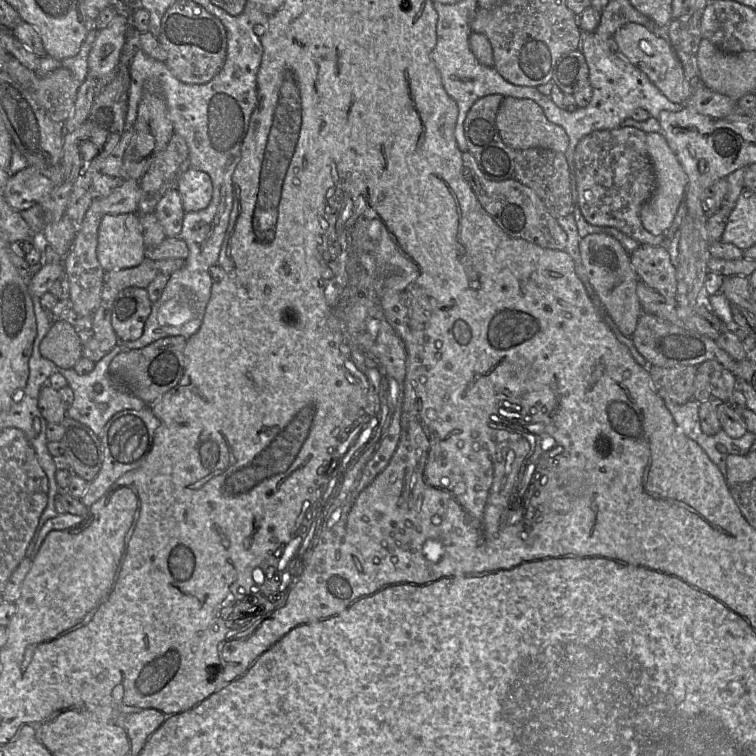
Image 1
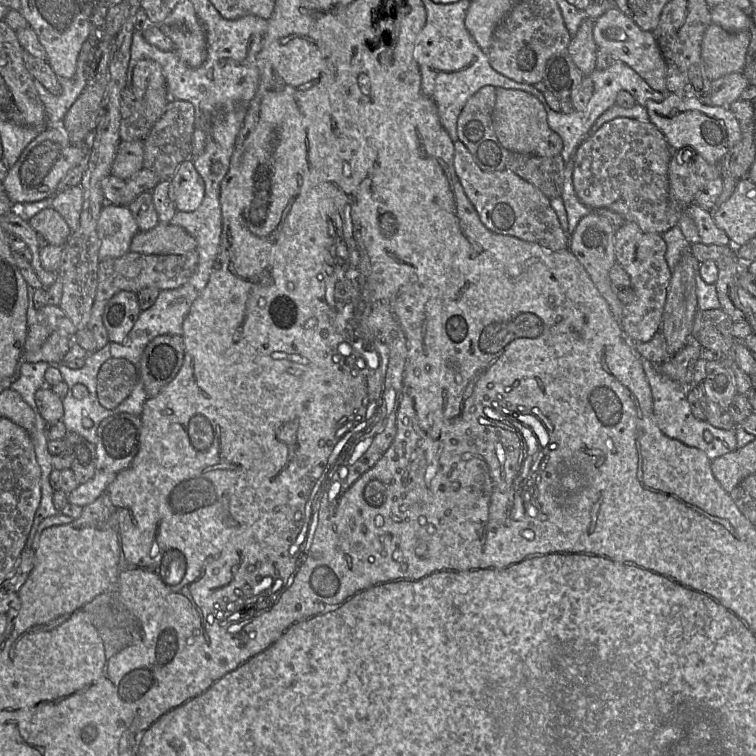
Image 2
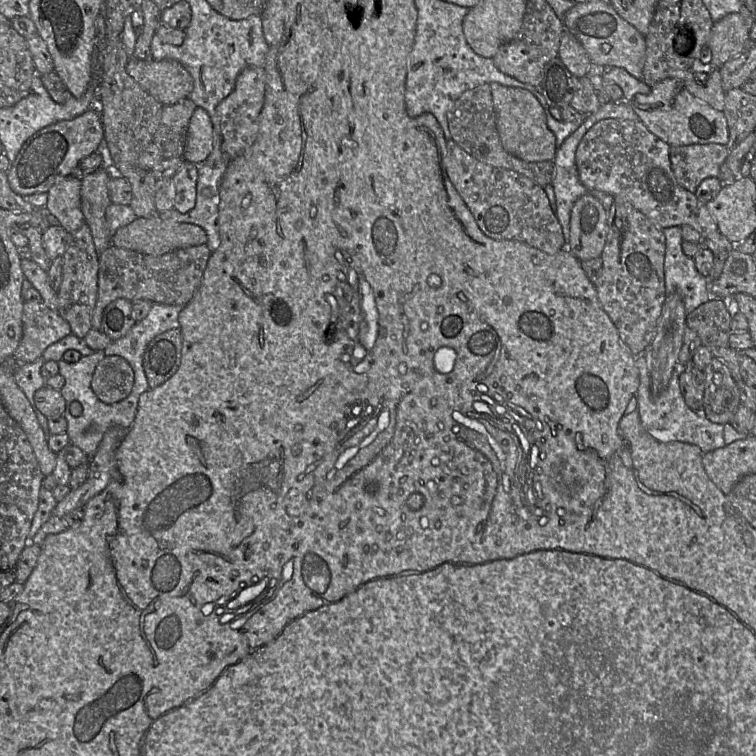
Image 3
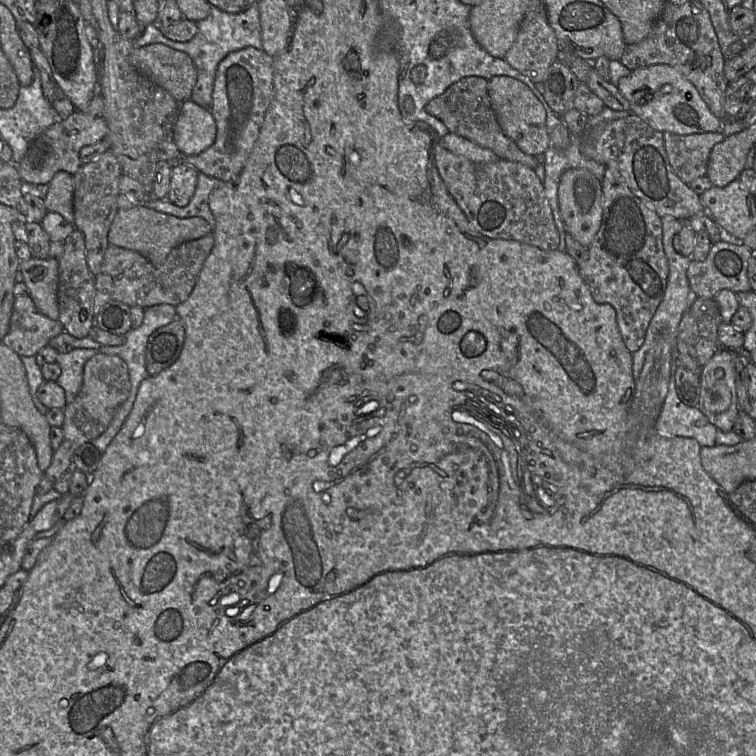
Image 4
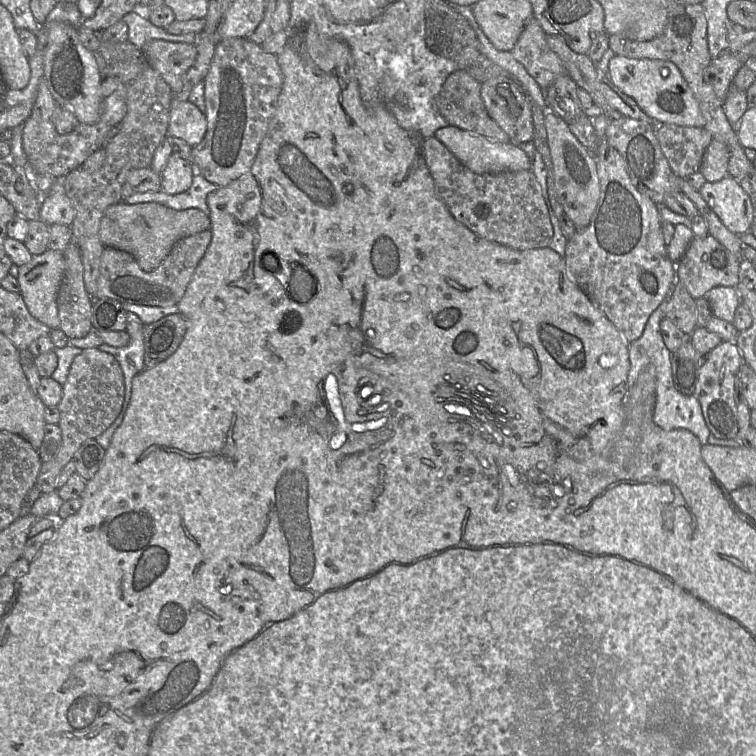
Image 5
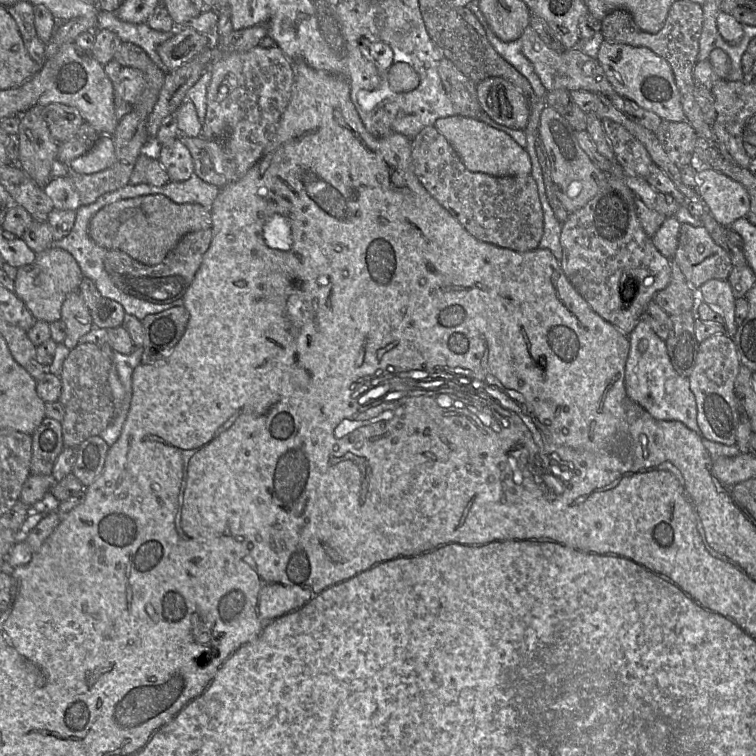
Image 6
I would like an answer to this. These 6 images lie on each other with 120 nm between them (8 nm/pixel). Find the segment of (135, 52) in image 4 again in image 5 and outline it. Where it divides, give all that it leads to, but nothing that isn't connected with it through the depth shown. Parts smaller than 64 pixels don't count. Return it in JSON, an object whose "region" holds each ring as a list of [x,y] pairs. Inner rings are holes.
{"region":[[[149,40],[141,50],[150,66],[160,74],[174,94],[181,92],[185,75],[197,57],[195,44]]]}

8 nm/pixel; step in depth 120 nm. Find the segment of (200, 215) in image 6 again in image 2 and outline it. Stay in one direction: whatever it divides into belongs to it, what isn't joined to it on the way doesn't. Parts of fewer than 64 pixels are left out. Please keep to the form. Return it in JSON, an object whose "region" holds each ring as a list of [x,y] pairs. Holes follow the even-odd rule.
{"region":[[[159,222],[153,229],[138,231],[130,251],[150,255],[180,255],[195,250],[196,240],[182,227]]]}

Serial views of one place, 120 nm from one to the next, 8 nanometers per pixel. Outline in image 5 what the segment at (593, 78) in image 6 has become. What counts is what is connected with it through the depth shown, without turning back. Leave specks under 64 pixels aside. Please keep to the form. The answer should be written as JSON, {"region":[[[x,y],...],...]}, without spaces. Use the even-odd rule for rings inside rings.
{"region":[[[533,17],[512,50],[514,57],[542,88],[566,73],[560,58],[549,47],[546,36],[539,21]]]}

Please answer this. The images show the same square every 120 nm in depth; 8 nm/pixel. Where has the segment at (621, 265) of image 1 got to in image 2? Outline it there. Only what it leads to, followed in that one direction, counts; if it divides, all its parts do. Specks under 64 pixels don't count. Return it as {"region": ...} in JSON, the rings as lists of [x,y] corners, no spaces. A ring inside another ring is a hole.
{"region":[[[591,210],[590,213],[581,218],[577,224],[569,238],[568,250],[571,251],[585,268],[599,293],[608,303],[614,318],[619,323],[624,305],[614,292],[609,277],[611,267],[616,264],[614,249],[615,230],[616,229],[606,217],[599,215],[595,210]]]}

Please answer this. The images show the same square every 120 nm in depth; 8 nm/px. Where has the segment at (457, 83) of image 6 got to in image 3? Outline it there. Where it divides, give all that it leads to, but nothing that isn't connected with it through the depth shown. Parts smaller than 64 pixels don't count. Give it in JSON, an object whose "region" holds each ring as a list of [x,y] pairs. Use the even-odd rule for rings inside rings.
{"region":[[[490,83],[478,85],[462,93],[448,111],[447,119],[452,139],[473,157],[486,164],[521,173],[542,188],[552,183],[555,174],[553,161],[525,161],[504,149],[496,125]]]}

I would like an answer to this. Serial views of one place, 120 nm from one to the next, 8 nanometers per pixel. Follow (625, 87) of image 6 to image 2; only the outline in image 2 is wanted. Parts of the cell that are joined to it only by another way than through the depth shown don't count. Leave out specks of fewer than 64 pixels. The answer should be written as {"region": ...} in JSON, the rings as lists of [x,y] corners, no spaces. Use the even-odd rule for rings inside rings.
{"region":[[[668,92],[662,102],[648,100],[645,108],[649,121],[661,131],[672,151],[690,147],[710,164],[718,164],[741,139],[739,123],[727,107],[707,105],[696,97]]]}

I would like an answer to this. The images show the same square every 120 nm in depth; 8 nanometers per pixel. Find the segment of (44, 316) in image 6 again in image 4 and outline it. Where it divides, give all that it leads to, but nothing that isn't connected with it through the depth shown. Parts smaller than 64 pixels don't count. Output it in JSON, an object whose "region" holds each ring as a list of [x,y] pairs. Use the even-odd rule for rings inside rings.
{"region":[[[31,257],[20,261],[19,270],[37,310],[57,321],[59,319],[59,261],[53,258]]]}

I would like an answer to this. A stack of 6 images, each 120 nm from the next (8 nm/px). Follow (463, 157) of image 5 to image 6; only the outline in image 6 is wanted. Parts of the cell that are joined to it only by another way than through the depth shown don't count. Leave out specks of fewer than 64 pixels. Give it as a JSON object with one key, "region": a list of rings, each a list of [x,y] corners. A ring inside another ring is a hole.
{"region":[[[454,115],[436,120],[434,127],[451,144],[463,164],[472,172],[493,176],[530,175],[532,164],[528,152],[508,134],[492,128],[477,118]]]}

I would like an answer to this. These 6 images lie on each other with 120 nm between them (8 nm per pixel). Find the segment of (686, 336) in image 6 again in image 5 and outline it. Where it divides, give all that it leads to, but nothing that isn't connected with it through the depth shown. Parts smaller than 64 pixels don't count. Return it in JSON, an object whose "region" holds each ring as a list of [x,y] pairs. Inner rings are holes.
{"region":[[[690,339],[671,352],[672,378],[681,394],[694,395],[704,357],[694,348]]]}

